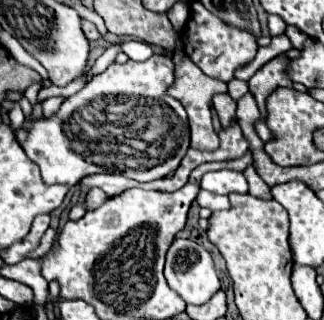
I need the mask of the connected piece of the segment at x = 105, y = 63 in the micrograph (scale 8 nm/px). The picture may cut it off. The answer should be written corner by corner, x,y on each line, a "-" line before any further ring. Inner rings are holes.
122,43
112,45
96,60
94,66
86,72
88,74
88,80
92,76
98,75
106,70
108,66
114,63
116,55
121,52

